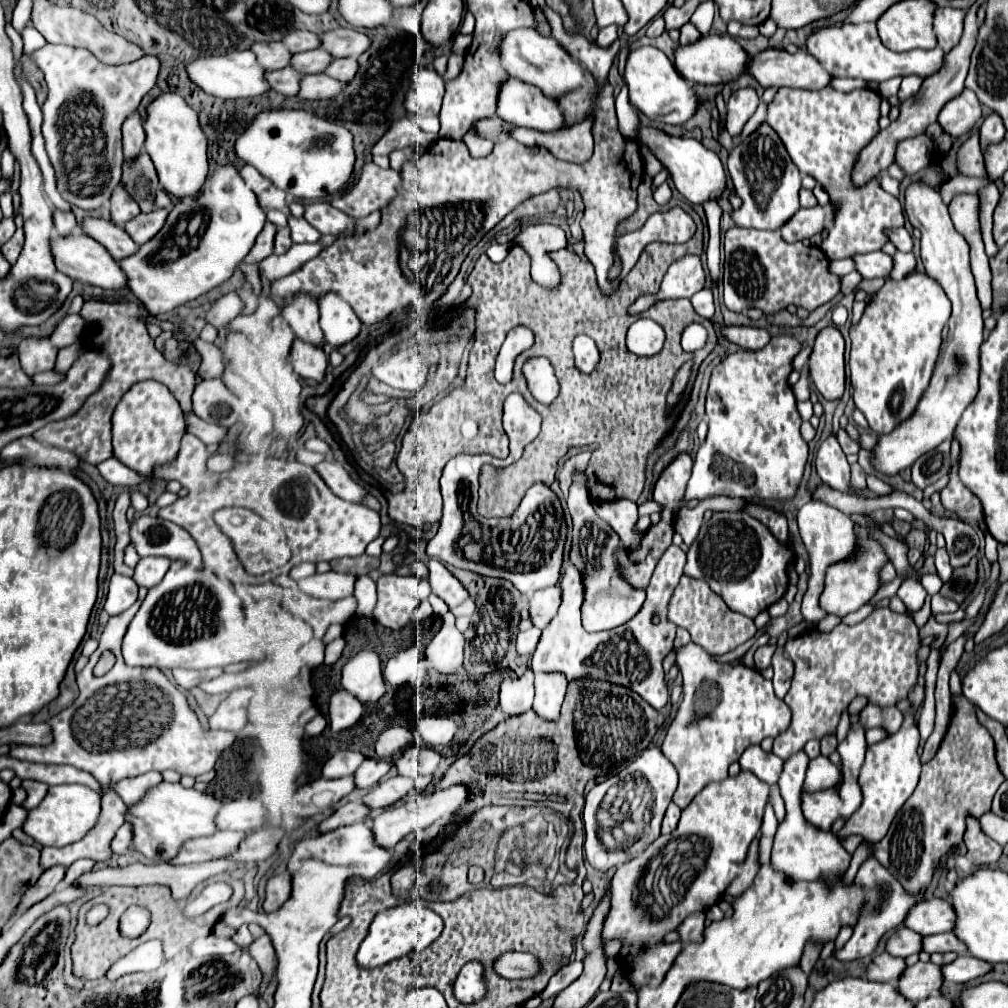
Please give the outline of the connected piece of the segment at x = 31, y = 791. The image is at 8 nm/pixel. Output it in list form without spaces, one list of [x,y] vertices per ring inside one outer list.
[[[29,779],[23,781],[23,787],[27,791],[27,801],[23,803],[25,809],[35,809],[45,799],[45,795],[49,791],[49,785],[45,785],[41,781],[29,781]]]

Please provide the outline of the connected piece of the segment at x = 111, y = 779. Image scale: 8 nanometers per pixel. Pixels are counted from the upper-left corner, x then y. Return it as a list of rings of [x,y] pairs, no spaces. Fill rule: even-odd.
[[[145,597],[137,599],[133,607],[115,615],[107,621],[97,651],[91,655],[89,663],[83,671],[77,673],[79,697],[67,709],[51,719],[55,741],[47,747],[31,747],[31,745],[15,745],[9,755],[21,761],[31,763],[67,763],[81,771],[91,773],[103,789],[101,799],[101,819],[85,835],[85,839],[65,845],[65,847],[43,847],[41,849],[41,865],[65,865],[69,867],[77,859],[89,857],[95,861],[109,861],[111,841],[117,829],[127,819],[127,807],[121,797],[113,791],[113,785],[127,777],[137,777],[149,771],[167,771],[173,769],[177,773],[185,773],[191,777],[199,777],[207,771],[213,771],[221,753],[235,743],[235,735],[229,731],[211,731],[199,721],[197,713],[191,709],[187,697],[175,687],[175,683],[159,669],[159,667],[129,667],[121,655],[123,635],[139,611]],[[103,651],[111,651],[117,657],[113,669],[101,677],[93,673]]]

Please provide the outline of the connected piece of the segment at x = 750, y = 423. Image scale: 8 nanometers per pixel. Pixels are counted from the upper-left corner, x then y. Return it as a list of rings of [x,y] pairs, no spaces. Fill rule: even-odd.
[[[773,337],[759,351],[741,349],[727,355],[711,373],[707,391],[709,433],[695,455],[693,475],[682,502],[715,495],[793,501],[807,463],[807,443],[799,427],[797,401],[787,385],[791,359],[801,345],[793,337]]]

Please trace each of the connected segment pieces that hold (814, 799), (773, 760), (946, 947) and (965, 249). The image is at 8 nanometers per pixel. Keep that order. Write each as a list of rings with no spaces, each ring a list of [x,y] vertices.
[[[833,789],[819,791],[803,797],[803,815],[811,825],[829,831],[831,823],[839,817],[839,805],[841,799]]]
[[[759,745],[749,747],[741,755],[739,765],[741,765],[741,771],[751,771],[767,785],[775,785],[783,771],[783,761],[779,757],[775,757],[773,753],[765,753]]]
[[[941,933],[941,935],[923,937],[923,951],[927,951],[927,953],[949,953],[949,951],[955,951],[955,953],[963,955],[963,953],[967,953],[967,947],[965,947],[965,943],[961,943],[957,939],[955,933]]]
[[[921,183],[909,185],[905,191],[905,215],[915,229],[921,229],[921,261],[927,275],[943,287],[945,295],[953,303],[953,313],[949,317],[949,337],[941,349],[929,393],[921,397],[915,415],[911,415],[889,435],[881,435],[879,445],[873,449],[873,465],[885,475],[897,475],[901,469],[911,467],[925,451],[931,451],[945,439],[953,437],[965,407],[977,395],[981,373],[979,347],[983,343],[983,317],[969,265],[969,243],[953,227],[947,205],[941,201],[941,195],[933,187]]]

